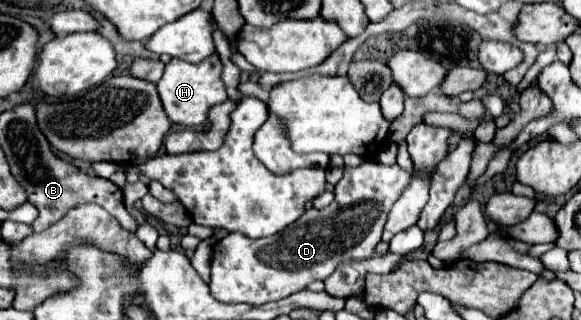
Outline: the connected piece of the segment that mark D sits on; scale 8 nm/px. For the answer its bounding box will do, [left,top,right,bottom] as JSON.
[209,162,411,304]

